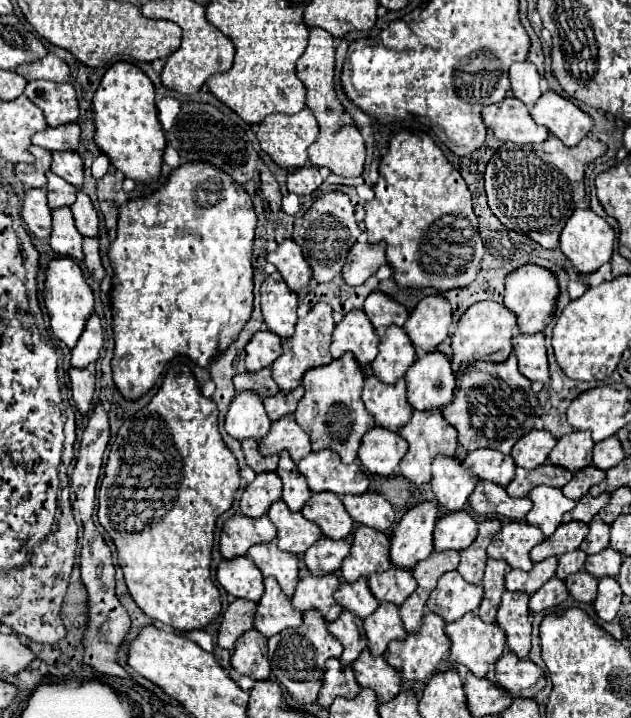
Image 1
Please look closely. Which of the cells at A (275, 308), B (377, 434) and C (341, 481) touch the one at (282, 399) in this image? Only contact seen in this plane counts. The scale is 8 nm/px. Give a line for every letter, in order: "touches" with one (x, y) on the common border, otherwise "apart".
A: apart
B: apart
C: apart

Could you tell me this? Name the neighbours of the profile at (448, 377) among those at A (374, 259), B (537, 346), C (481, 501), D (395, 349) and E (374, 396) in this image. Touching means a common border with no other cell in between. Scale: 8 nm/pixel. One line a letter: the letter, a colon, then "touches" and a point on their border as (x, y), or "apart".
A: apart
B: apart
C: apart
D: touches (409, 367)
E: touches (406, 394)

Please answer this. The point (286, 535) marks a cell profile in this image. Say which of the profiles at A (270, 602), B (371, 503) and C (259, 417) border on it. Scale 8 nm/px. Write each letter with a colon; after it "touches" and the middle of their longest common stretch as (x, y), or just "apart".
A: apart
B: apart
C: apart

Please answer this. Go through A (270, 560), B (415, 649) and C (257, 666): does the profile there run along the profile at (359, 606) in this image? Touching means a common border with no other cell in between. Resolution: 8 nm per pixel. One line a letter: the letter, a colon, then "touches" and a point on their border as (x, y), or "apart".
A: apart
B: apart
C: apart

